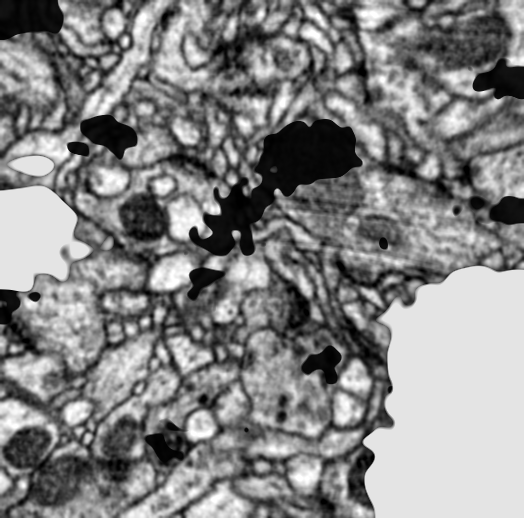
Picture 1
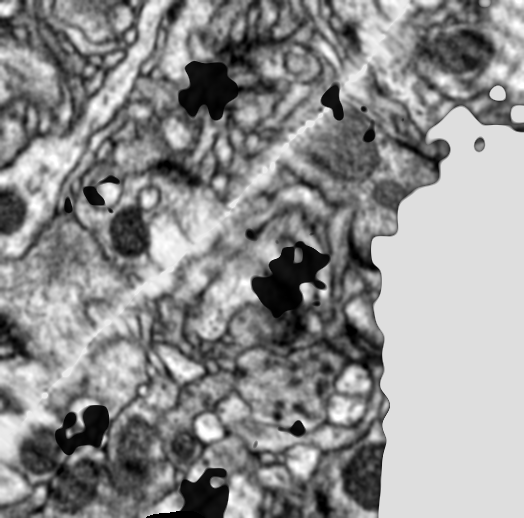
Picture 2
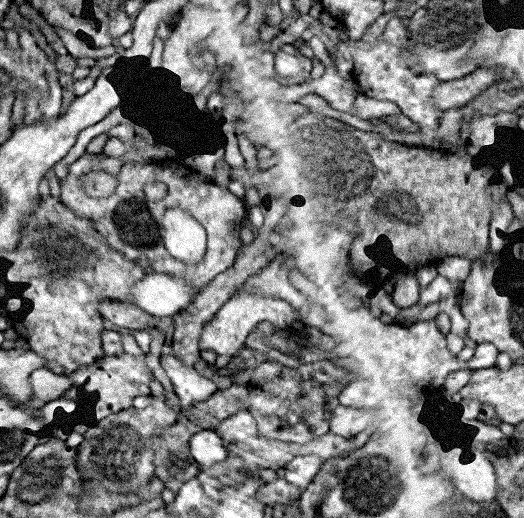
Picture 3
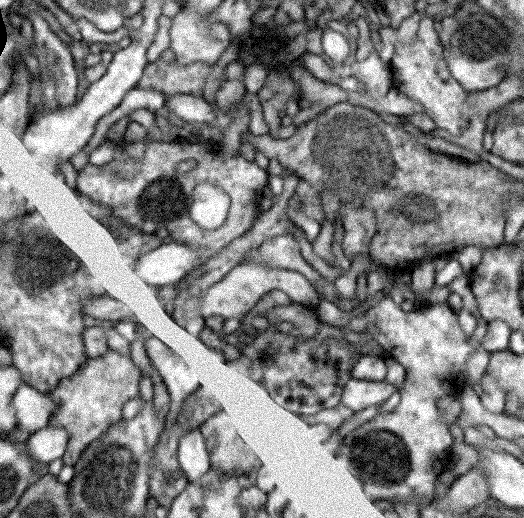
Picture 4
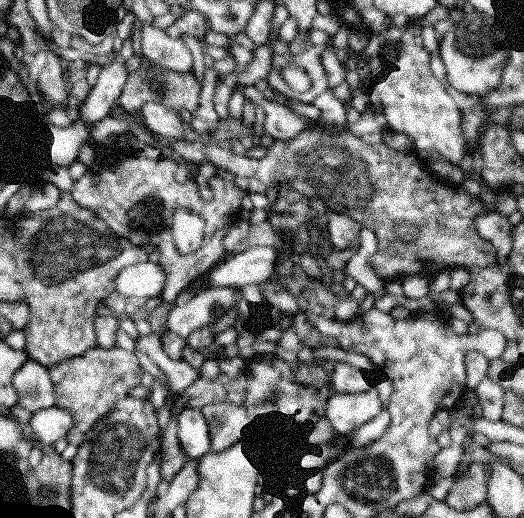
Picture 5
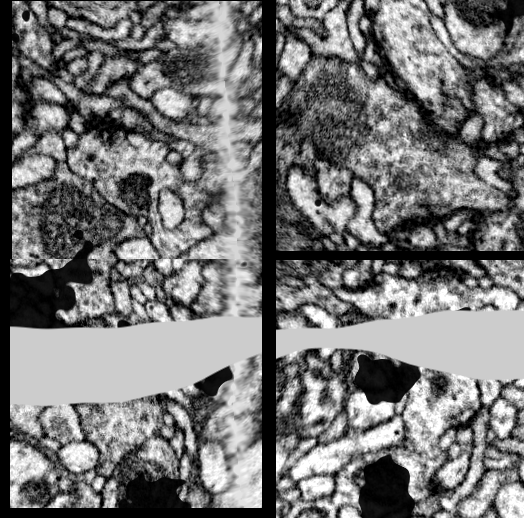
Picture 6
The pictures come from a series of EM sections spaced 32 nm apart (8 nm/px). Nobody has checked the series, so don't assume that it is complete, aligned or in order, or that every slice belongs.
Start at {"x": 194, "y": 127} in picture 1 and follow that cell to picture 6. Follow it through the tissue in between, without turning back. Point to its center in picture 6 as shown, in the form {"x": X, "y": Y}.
{"x": 175, "y": 106}

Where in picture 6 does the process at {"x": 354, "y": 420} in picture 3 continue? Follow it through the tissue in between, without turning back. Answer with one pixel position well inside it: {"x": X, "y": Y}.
{"x": 364, "y": 409}

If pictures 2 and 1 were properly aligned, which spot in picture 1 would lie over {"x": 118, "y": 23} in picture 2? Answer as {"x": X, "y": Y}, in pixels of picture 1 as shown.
{"x": 112, "y": 27}

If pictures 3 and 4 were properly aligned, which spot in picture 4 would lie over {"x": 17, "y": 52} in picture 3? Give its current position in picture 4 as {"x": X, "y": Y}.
{"x": 32, "y": 39}

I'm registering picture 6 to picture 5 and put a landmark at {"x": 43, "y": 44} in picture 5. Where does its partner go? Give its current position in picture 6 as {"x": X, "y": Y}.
{"x": 34, "y": 22}

